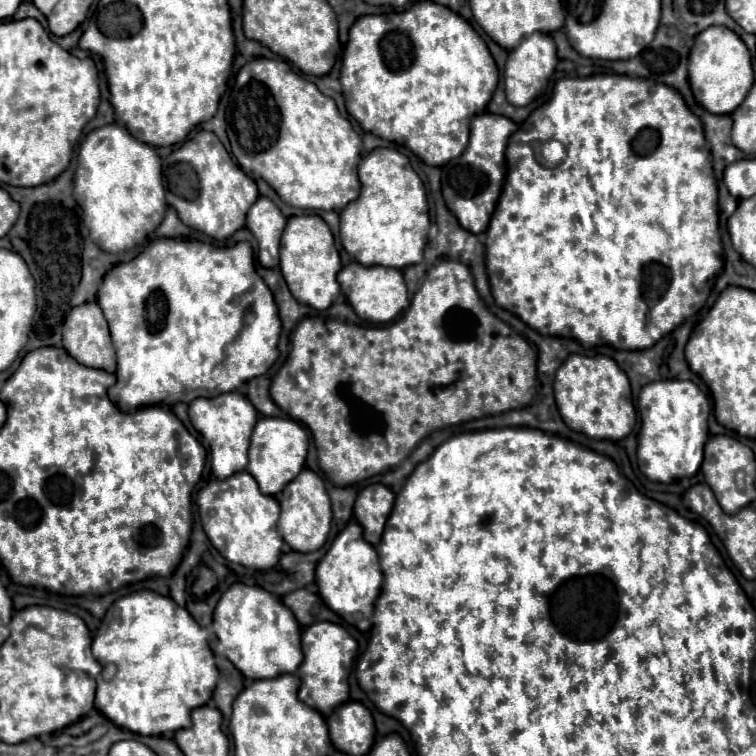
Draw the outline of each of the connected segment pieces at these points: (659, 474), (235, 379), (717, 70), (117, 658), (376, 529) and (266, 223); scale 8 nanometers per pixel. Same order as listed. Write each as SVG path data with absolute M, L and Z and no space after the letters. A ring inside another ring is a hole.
M690 380L650 382L638 396L642 428L638 436L638 468L654 482L668 484L676 478L694 476L700 470L704 444L709 438L709 397Z
M156 238L140 254L136 254L132 260L116 264L104 276L102 286L98 290L98 304L104 310L104 316L110 324L112 344L114 344L114 350L118 356L118 370L116 370L118 380L108 390L108 396L120 410L136 410L142 406L172 406L176 402L190 404L198 396L218 396L218 392L232 392L240 384L244 384L256 376L266 374L278 358L278 338L280 338L282 322L280 322L278 308L276 308L276 302L274 302L270 288L264 284L264 280L256 272L254 250L252 250L250 242L238 242L230 248L228 246L218 248L214 244L208 244L202 240L192 240L192 238Z
M710 26L696 36L690 50L688 74L694 98L712 114L732 114L754 84L752 56L742 38L726 26Z
M154 590L132 592L116 600L98 632L92 639L91 650L100 664L116 664L118 672L110 682L98 680L96 688L96 708L112 720L116 726L142 736L158 736L164 732L176 732L178 728L190 726L190 712L212 698L214 684L218 680L218 668L214 664L214 654L208 648L206 636L196 620L186 608L180 608L172 598L162 596Z
M384 484L366 486L354 504L354 516L364 528L364 540L378 544L384 532L384 524L394 506L394 492Z
M260 196L248 212L246 226L258 240L258 262L264 268L278 268L280 236L286 226L286 218L278 206L270 198Z

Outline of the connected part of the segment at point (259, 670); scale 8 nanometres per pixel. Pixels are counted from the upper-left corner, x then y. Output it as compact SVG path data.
M242 582L232 584L216 604L214 632L224 648L226 658L246 678L258 680L296 672L298 664L302 664L300 624L296 622L292 610L264 588L246 586Z

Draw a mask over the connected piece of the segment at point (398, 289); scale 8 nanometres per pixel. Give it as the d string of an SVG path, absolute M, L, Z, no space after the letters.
M350 262L338 272L338 282L342 284L342 292L348 298L354 312L364 320L384 324L394 320L402 310L408 308L408 290L398 268L362 266L358 262Z

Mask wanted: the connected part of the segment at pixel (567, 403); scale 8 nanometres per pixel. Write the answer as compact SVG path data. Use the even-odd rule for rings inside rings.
M570 354L556 372L554 398L566 426L596 440L622 440L636 424L628 376L610 356Z

